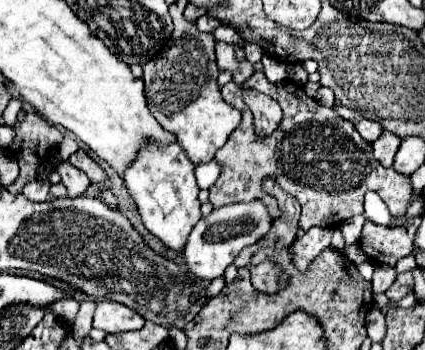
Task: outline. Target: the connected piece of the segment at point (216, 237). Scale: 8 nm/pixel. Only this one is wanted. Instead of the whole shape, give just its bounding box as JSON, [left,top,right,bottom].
[183,200,273,280]

